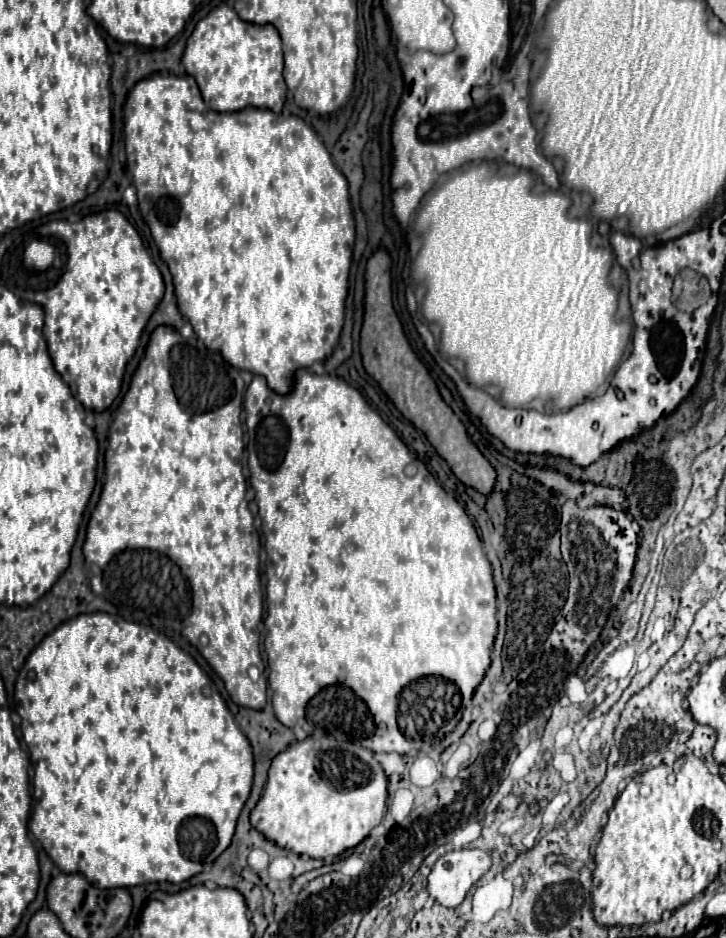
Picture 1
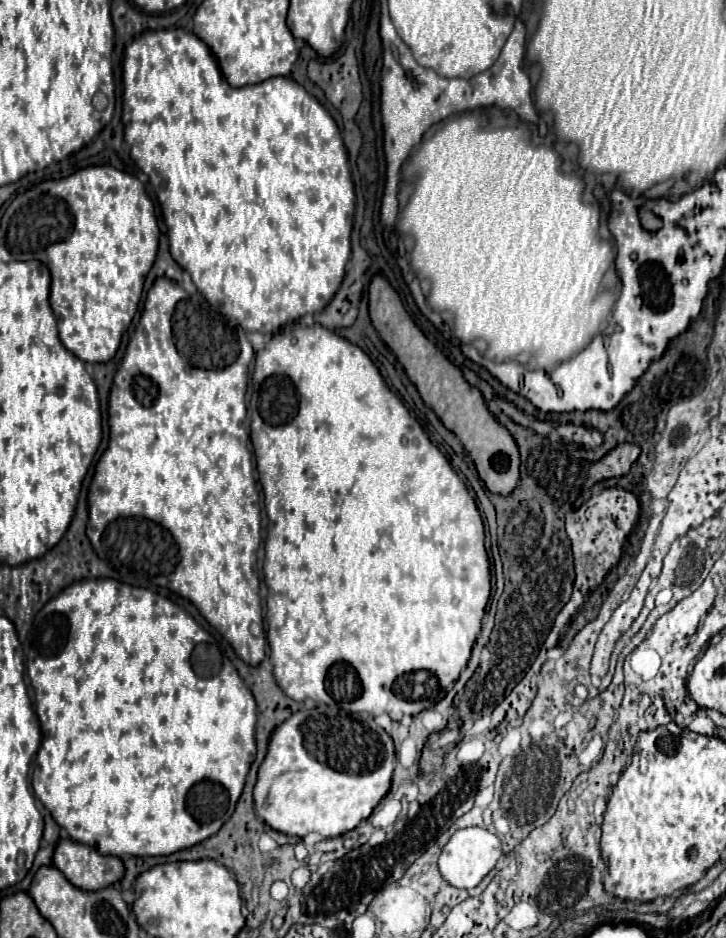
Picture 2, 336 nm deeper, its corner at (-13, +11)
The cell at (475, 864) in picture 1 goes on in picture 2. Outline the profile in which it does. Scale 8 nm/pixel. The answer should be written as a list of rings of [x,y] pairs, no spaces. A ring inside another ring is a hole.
[[[463,828],[457,830],[445,844],[439,856],[439,872],[451,886],[473,888],[483,880],[483,876],[487,876],[495,868],[499,856],[501,856],[501,840],[497,838],[497,834],[485,828]]]

